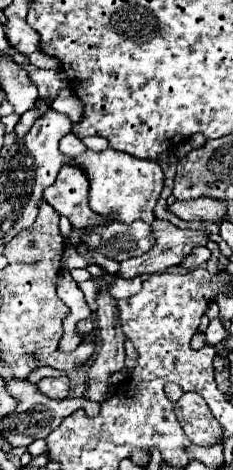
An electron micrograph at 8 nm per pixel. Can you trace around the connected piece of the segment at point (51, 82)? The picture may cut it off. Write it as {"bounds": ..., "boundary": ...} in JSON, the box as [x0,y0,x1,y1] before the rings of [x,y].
{"bounds":[29,69,65,101],"boundary":[[[33,69],[29,73],[29,79],[37,85],[39,97],[43,97],[47,101],[55,99],[57,91],[61,87],[65,87],[65,81],[61,77],[61,71],[57,71],[57,69]]]}

